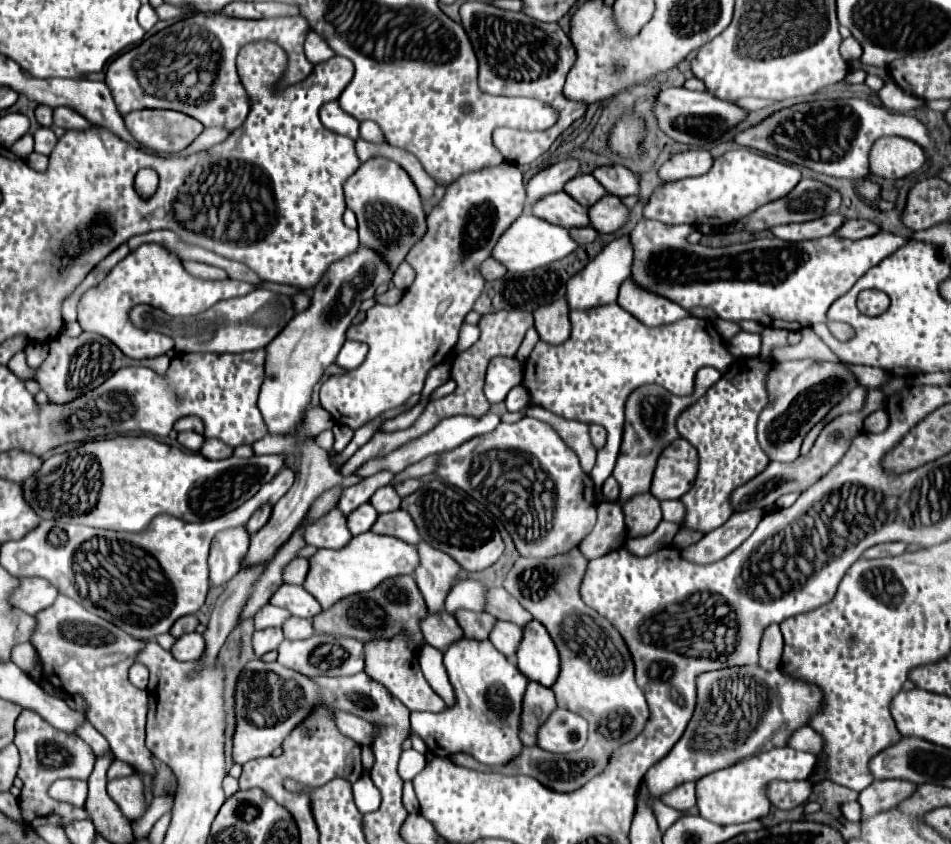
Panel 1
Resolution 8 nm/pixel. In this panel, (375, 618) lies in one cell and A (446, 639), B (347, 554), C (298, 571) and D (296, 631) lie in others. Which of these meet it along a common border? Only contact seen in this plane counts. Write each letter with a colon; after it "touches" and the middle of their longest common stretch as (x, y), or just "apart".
A: touches (420, 629)
B: touches (367, 590)
C: apart
D: touches (312, 626)

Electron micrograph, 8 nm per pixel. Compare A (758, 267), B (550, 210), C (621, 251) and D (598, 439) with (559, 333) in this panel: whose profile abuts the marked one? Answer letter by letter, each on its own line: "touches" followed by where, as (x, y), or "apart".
A: apart
B: apart
C: touches (567, 303)
D: apart

